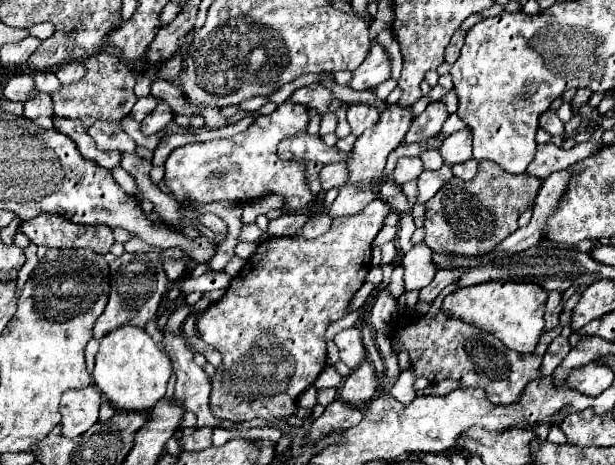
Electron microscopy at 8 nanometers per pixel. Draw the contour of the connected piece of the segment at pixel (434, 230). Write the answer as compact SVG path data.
M481 162L479 172L473 180L463 182L461 178L449 180L429 202L427 202L427 214L425 214L425 244L431 244L431 250L437 252L451 252L461 256L481 256L491 252L499 242L503 242L507 236L511 236L519 226L517 218L529 210L533 204L537 192L541 188L541 180L533 178L531 174L509 174L501 170L495 162Z

